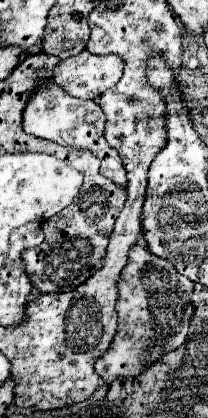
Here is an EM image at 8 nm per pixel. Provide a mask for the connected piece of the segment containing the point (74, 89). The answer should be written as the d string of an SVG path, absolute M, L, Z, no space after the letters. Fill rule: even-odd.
M83 50L63 60L55 68L55 84L75 98L95 100L121 78L123 60L119 56L97 56Z

